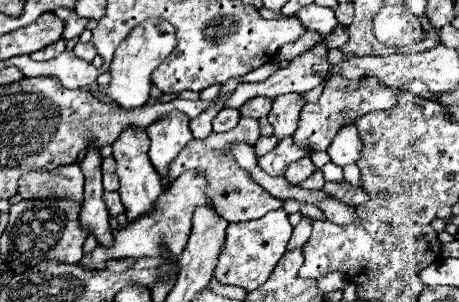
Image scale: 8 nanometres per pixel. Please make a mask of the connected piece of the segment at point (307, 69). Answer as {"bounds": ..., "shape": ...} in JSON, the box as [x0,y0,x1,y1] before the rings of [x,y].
{"bounds":[225,44,329,108],"shape":[[[317,44],[313,46],[309,52],[293,58],[289,62],[289,66],[285,68],[279,68],[275,74],[271,74],[265,82],[257,82],[257,84],[239,84],[225,100],[225,108],[241,108],[247,100],[255,98],[255,96],[267,96],[267,98],[273,98],[273,96],[279,96],[279,94],[289,94],[289,92],[307,92],[315,86],[321,84],[321,76],[325,76],[329,72],[329,62],[327,62],[327,48],[323,44]]]}

